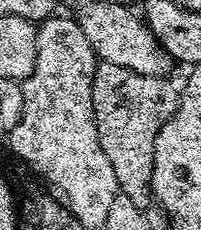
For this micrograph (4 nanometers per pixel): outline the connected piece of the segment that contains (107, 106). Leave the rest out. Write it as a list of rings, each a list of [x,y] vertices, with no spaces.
[[[98,62],[91,85],[91,105],[99,145],[103,145],[103,153],[107,153],[111,169],[115,169],[118,192],[142,209],[151,203],[149,186],[155,161],[155,137],[159,137],[159,129],[163,129],[177,108],[179,91],[169,81],[159,75],[144,75],[123,69],[123,65]]]

